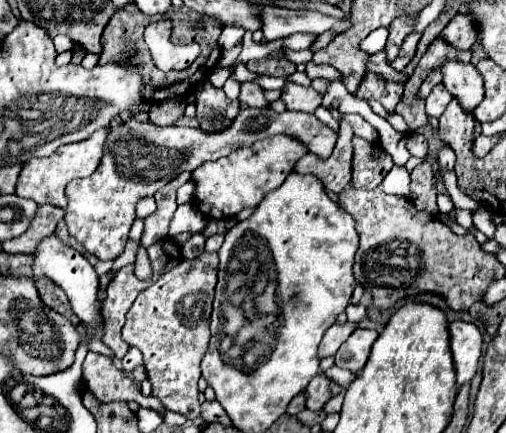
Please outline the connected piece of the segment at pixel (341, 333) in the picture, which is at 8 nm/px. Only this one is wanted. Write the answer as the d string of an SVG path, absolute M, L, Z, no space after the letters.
M349 321L343 323L343 325L337 325L337 323L331 325L331 327L327 329L321 345L319 345L319 357L323 359L323 357L327 357L327 355L335 355L337 349L341 347L341 343L343 343L357 327L359 327L357 323L349 323Z

